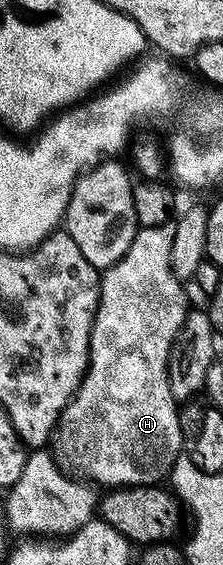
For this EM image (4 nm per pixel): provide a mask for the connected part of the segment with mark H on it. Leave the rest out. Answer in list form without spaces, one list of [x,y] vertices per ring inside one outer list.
[[[168,223],[140,228],[135,234],[129,251],[113,267],[102,270],[99,282],[99,306],[95,309],[95,322],[91,328],[91,358],[87,360],[87,374],[83,376],[83,382],[75,392],[71,402],[63,408],[63,414],[55,425],[55,432],[51,435],[49,452],[55,458],[56,463],[64,473],[80,480],[86,480],[94,484],[105,485],[104,488],[133,487],[137,485],[154,485],[162,482],[171,470],[175,468],[175,462],[180,460],[183,449],[183,425],[179,422],[179,409],[173,391],[169,387],[169,375],[167,364],[171,361],[171,348],[185,323],[189,312],[187,305],[187,293],[183,290],[184,282],[176,277],[171,270],[171,252],[173,251],[174,224]]]

